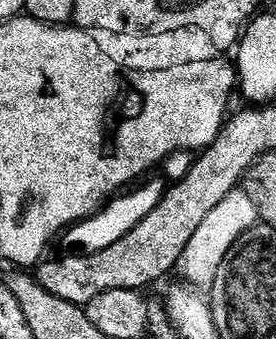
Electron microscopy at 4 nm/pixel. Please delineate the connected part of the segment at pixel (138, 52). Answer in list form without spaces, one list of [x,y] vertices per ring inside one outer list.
[[[185,23],[185,30],[169,27],[169,31],[113,31],[113,27],[105,27],[99,32],[99,42],[103,53],[107,53],[111,61],[126,71],[162,71],[175,65],[207,61],[226,54],[221,43],[217,43],[205,27],[197,27],[197,23]]]

